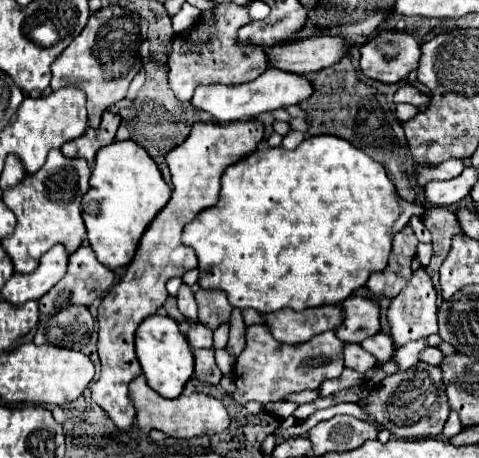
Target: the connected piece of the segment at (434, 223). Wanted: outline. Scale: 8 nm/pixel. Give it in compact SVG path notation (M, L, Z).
M427 208L427 212L423 214L423 224L429 228L429 232L431 232L431 236L433 236L433 258L431 258L431 264L427 266L427 272L429 272L431 280L433 280L435 286L437 286L437 282L439 282L439 274L437 274L437 272L439 272L441 262L445 260L445 256L447 256L447 252L449 252L451 238L453 238L455 234L463 234L463 230L461 230L461 226L459 226L457 216L455 216L453 212L449 212L447 208Z

